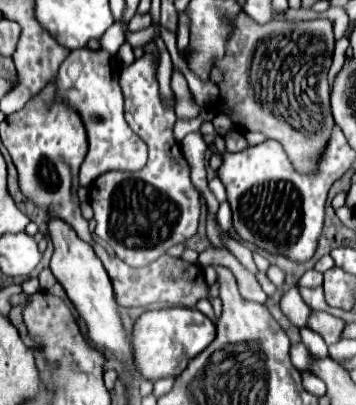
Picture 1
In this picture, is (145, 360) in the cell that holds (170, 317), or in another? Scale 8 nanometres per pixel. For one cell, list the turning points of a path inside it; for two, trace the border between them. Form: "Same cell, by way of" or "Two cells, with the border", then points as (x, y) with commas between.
Same cell, by way of (155, 336)

